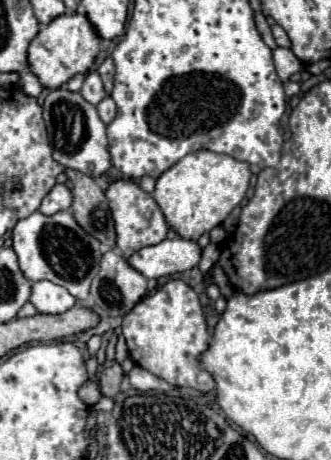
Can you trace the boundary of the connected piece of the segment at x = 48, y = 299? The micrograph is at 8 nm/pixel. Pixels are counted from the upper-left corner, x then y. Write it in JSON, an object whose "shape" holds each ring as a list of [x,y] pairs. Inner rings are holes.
{"shape":[[[52,281],[34,283],[30,301],[38,309],[38,313],[48,313],[48,315],[64,313],[76,305],[76,299],[64,287],[56,285]]]}

